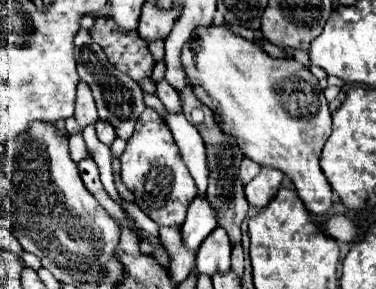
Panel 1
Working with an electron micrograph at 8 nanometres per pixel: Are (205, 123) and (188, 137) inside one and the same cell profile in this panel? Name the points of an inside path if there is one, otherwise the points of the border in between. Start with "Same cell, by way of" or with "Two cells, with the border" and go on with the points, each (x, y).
Two cells, with the border (182, 112), (185, 118), (200, 132), (201, 138), (205, 143), (209, 171), (207, 196), (205, 198)

